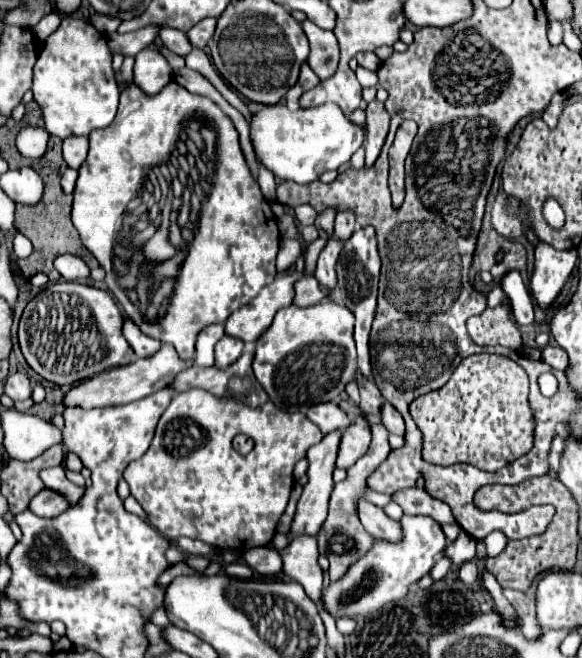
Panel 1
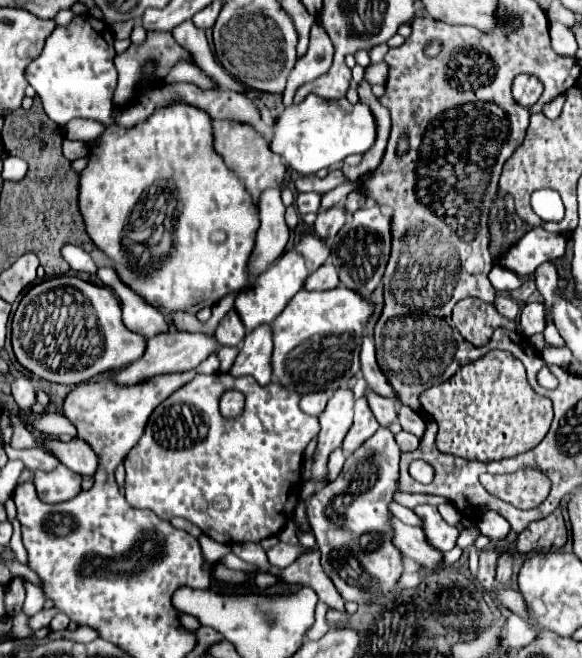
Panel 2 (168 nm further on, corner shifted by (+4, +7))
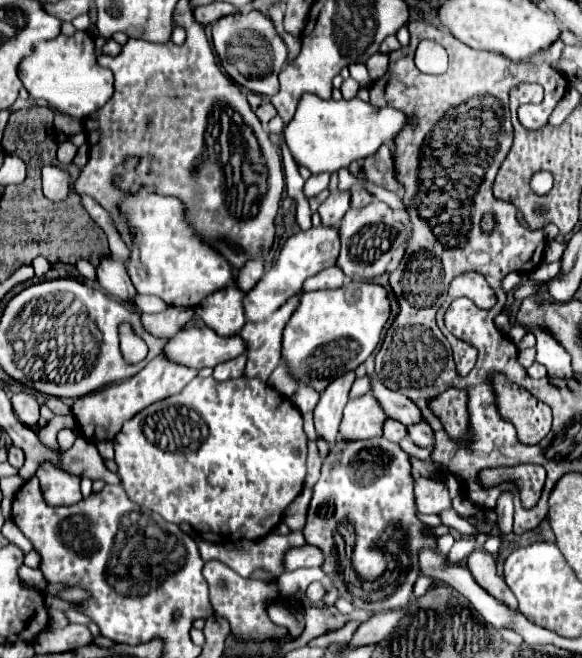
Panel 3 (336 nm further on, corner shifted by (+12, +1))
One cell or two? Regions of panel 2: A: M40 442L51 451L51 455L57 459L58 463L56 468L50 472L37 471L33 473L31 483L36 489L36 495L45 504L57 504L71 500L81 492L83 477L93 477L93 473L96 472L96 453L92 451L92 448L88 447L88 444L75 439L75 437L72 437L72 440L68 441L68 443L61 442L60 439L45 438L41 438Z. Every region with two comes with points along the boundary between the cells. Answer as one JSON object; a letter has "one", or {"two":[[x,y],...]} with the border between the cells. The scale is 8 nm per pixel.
{"A":{"two":[[58,462],[76,471],[82,477]]}}

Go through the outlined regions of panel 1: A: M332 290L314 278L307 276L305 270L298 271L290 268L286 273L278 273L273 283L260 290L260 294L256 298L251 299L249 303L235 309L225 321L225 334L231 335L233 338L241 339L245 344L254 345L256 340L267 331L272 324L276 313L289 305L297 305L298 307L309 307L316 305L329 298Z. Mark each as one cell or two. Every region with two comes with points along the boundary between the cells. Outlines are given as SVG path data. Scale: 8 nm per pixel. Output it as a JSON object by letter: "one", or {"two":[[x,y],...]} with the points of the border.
{"A":{"two":[[305,276],[294,286],[293,303]]}}

